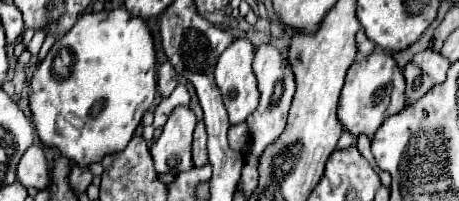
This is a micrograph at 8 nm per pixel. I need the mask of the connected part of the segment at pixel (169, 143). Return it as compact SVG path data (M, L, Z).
M178 107L168 117L160 137L150 147L158 173L186 173L194 169L192 131L196 117L188 107Z

